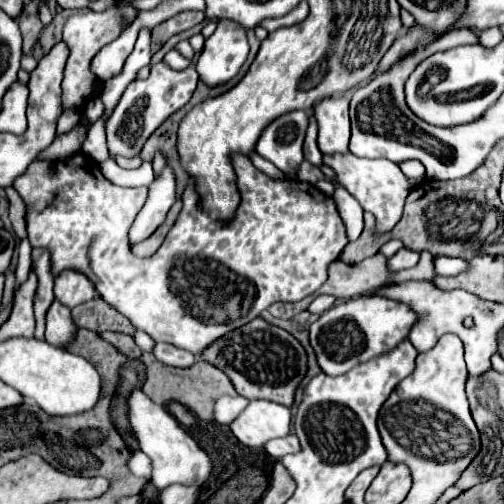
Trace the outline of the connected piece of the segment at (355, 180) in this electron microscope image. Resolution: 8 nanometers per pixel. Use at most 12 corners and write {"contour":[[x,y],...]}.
{"contour":[[324,157],[376,217],[374,231],[400,221],[410,187],[388,159]]}

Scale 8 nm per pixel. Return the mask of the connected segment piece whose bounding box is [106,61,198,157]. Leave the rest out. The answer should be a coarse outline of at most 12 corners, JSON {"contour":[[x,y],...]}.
{"contour":[[164,61],[132,81],[106,123],[110,155],[138,155],[190,101],[198,73]]}

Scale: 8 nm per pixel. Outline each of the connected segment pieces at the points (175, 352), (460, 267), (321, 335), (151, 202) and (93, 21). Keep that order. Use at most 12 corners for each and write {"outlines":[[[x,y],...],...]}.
{"outlines":[[[156,343],[154,355],[164,365],[188,369],[196,357],[174,345]],[[434,259],[438,275],[460,275],[468,271],[464,259]],[[354,297],[310,325],[326,375],[396,349],[416,325],[406,303]],[[172,169],[152,181],[128,229],[130,245],[148,239],[176,201]],[[118,7],[70,15],[62,103],[92,97],[92,57],[120,35]]]}

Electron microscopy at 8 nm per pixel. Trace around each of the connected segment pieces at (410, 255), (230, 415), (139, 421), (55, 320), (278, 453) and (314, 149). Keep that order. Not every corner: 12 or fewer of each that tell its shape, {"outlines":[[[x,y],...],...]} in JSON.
{"outlines":[[[400,249],[388,259],[394,271],[418,265],[418,253]],[[220,397],[214,419],[230,425],[250,401],[244,397]],[[140,389],[128,399],[158,491],[212,471],[208,453]],[[54,301],[46,315],[46,341],[66,349],[76,337],[70,309]],[[298,437],[272,439],[264,449],[274,459],[298,453]],[[310,117],[304,159],[322,167],[322,153],[318,149],[318,125]]]}

